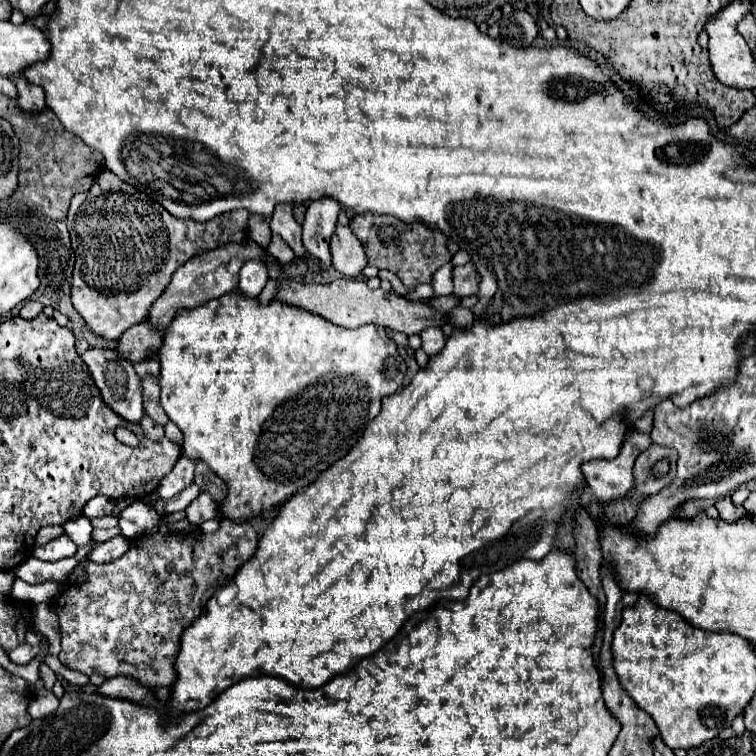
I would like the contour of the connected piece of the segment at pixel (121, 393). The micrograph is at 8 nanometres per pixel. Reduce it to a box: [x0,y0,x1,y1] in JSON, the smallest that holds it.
[81,348,143,422]

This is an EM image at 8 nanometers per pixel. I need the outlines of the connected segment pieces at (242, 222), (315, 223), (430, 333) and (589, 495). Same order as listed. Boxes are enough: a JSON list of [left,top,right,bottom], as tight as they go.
[[67,170,247,340],[303,198,339,270],[419,326,445,356],[581,430,651,509]]

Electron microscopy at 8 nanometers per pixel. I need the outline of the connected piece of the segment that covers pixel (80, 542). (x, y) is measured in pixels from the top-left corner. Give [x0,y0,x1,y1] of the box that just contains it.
[65,518,93,546]

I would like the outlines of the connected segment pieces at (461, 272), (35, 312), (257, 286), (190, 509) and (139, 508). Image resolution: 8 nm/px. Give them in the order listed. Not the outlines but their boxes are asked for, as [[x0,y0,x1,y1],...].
[[453,264,479,296],[19,300,43,320],[239,262,267,298],[185,492,219,526],[119,502,163,540]]

